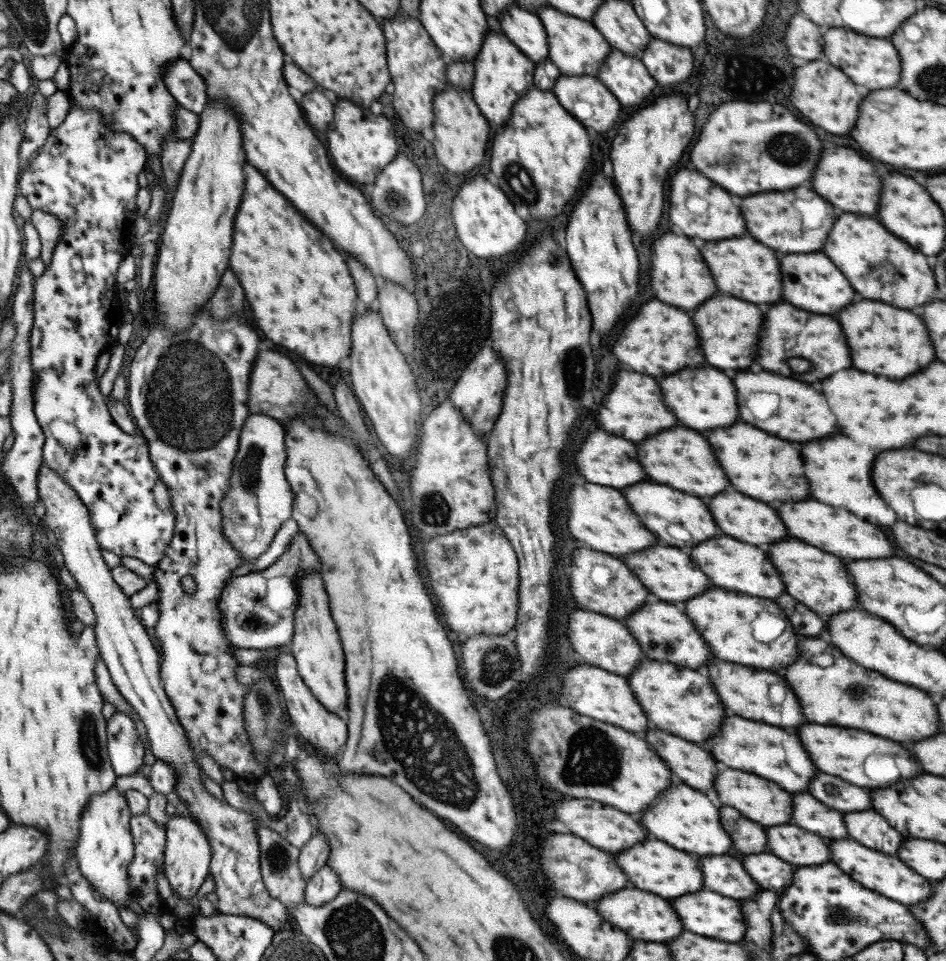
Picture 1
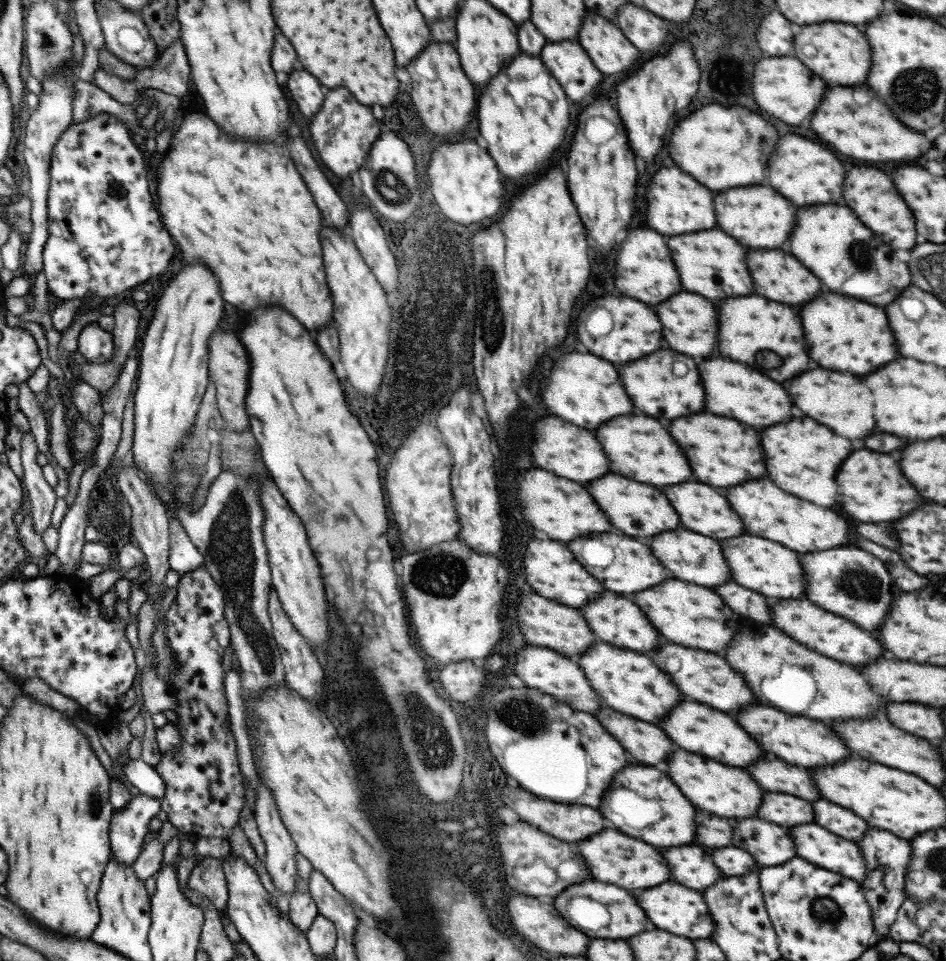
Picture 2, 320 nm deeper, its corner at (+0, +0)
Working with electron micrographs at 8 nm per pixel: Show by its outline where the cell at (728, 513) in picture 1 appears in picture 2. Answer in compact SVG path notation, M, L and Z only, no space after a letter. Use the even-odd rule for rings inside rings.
M683 482L677 486L667 486L663 490L667 494L667 500L671 502L673 510L679 514L681 526L695 530L697 534L707 534L709 538L731 538L743 534L741 520L735 516L735 512L729 508L727 500L711 490L707 484L695 484L695 482Z

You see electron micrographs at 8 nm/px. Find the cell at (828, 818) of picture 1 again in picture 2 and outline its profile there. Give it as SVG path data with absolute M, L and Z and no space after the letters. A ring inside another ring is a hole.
M763 792L763 804L757 810L757 818L773 822L777 826L795 826L813 822L811 804L789 794Z

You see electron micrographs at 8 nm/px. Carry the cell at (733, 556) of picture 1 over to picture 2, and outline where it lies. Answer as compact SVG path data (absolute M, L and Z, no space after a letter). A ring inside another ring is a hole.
M675 528L663 534L657 534L655 538L651 538L651 554L655 554L655 558L659 558L661 566L677 580L683 582L691 582L697 586L717 586L723 582L729 582L729 568L723 562L721 556L721 548L715 540L683 530L683 528Z

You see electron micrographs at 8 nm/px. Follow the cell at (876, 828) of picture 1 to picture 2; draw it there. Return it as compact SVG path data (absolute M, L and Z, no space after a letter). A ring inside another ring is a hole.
M817 800L813 804L813 814L819 826L825 826L831 834L849 841L857 842L867 830L867 822L863 822L859 816L825 800Z

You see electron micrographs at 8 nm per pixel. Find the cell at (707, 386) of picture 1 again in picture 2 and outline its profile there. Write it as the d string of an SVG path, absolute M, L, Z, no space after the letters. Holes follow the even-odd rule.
M657 350L655 354L647 354L647 358L639 358L635 362L617 366L617 370L625 394L629 396L633 406L647 416L673 420L677 416L687 416L703 410L703 386L699 382L693 358L687 358L675 350ZM675 362L681 362L685 366L685 374L675 376L673 372Z

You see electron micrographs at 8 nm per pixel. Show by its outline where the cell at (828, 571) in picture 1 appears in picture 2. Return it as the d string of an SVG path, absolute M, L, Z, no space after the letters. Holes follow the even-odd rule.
M737 536L719 540L723 558L731 570L731 580L743 588L759 592L771 598L803 598L803 570L799 566L797 554L779 546L777 542L767 542L755 536Z

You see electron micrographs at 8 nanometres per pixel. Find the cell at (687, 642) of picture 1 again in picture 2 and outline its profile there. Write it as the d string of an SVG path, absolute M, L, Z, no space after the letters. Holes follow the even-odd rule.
M605 592L605 594L599 594L595 602L587 602L587 606L583 606L581 610L583 610L583 618L587 618L587 626L591 626L591 632L601 642L627 648L627 650L637 650L637 652L647 652L657 648L655 640L659 634L653 630L653 626L645 620L641 610L633 602L625 598L617 598L611 592Z

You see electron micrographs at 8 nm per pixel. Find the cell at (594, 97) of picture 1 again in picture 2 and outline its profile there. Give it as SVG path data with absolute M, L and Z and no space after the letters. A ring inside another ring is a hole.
M545 41L541 47L541 63L546 66L550 75L561 85L569 101L583 102L587 96L593 98L595 86L603 76L583 47L573 41Z

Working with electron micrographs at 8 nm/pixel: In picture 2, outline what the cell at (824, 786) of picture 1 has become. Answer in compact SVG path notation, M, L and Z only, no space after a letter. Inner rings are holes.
M765 758L765 760L755 762L755 766L747 766L745 770L747 770L747 774L751 774L751 778L755 778L755 782L763 790L793 794L807 802L819 800L817 790L809 782L809 774L801 768L789 766L781 760L767 762L767 758Z

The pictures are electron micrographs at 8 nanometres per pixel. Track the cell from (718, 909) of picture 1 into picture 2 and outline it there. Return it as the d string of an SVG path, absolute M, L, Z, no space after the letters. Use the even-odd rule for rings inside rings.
M663 882L651 890L641 890L635 896L635 900L639 902L639 906L645 912L645 916L649 918L649 922L659 930L665 930L669 934L679 934L683 938L704 939L710 938L712 935L713 921L699 892L693 892L693 890L679 886L679 884Z

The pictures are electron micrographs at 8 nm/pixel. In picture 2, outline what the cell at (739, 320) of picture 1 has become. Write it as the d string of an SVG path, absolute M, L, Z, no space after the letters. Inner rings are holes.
M679 292L667 302L655 306L655 314L663 326L663 340L673 350L687 354L687 356L699 356L707 358L715 352L715 338L717 338L717 320L715 320L715 306L697 294Z

